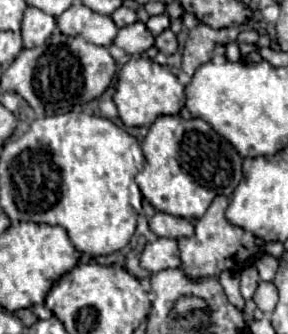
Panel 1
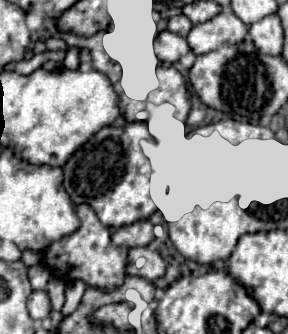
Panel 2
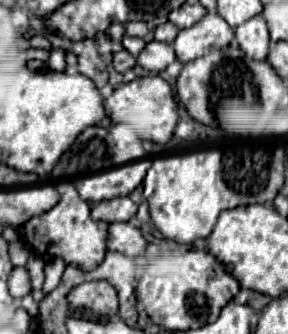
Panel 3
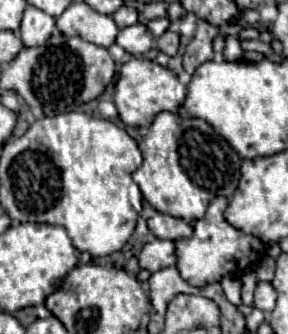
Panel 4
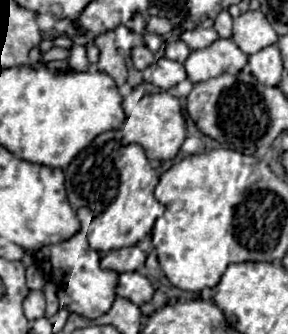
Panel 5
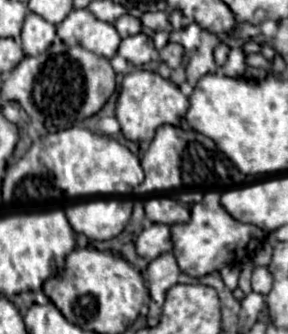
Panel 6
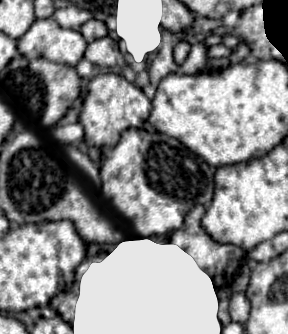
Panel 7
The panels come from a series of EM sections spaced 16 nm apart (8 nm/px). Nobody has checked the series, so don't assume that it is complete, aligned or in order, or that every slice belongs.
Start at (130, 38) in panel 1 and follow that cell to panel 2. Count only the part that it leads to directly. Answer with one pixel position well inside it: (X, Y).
(168, 47)

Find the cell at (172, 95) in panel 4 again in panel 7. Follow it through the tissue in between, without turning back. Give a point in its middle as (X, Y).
(112, 105)

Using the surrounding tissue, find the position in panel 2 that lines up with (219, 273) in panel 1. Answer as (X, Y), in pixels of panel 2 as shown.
(85, 281)

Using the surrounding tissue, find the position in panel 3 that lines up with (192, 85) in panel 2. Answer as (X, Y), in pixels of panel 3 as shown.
(179, 96)

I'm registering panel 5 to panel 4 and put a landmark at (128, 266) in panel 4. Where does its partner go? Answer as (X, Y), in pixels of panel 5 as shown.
(162, 300)

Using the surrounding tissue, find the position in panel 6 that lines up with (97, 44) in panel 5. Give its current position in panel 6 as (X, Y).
(216, 46)

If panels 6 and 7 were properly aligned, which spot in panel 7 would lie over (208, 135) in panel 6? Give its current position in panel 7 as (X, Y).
(171, 134)

